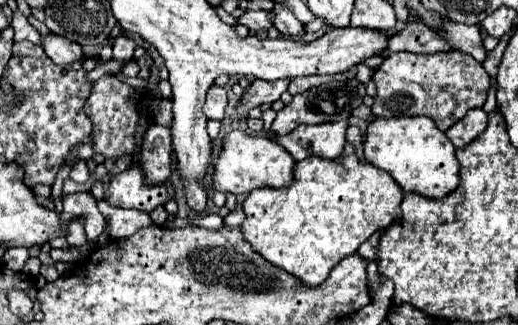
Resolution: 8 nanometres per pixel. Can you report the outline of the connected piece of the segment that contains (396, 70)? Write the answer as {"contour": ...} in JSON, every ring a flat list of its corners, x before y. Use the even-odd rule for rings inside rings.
{"contour":[[458,50,432,56,394,52,374,70,372,80,376,82,372,116,428,116,442,132,456,124,468,110,482,108,490,90,490,78,482,64]]}

